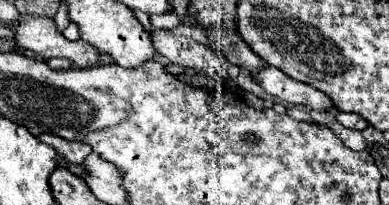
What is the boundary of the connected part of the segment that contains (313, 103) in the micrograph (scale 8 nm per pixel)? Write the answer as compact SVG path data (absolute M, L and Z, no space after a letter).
M276 67L264 69L264 73L260 73L260 77L254 77L254 81L258 85L262 85L270 95L274 95L282 101L288 101L294 105L304 105L314 111L334 109L332 99L328 99L326 93L314 89L312 85L306 85L306 83L300 83L300 81L288 77L286 73L282 73Z

